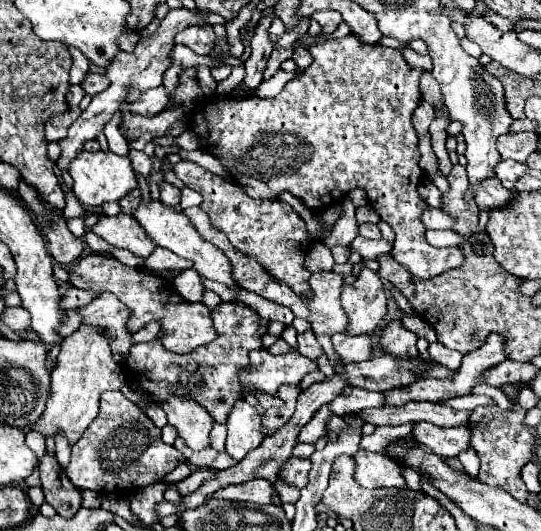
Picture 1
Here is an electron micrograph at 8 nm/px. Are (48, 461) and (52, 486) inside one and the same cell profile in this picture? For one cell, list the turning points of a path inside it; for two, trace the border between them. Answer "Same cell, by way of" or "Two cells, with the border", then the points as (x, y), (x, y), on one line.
Same cell, by way of (52, 474)

